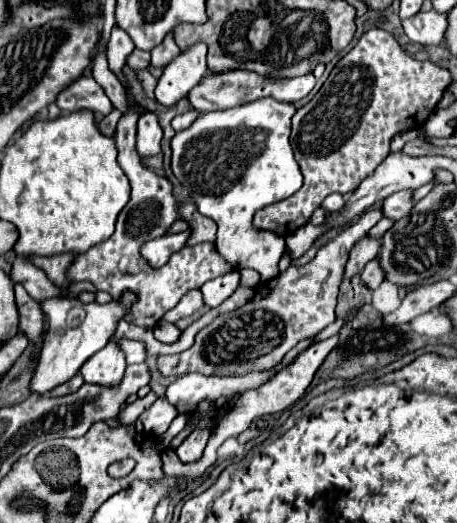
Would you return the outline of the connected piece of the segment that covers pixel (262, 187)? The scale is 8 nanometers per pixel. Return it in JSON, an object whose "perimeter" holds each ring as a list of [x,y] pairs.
{"perimeter":[[[255,100],[229,110],[199,114],[199,118],[189,128],[179,130],[171,140],[173,174],[189,190],[195,208],[217,224],[215,238],[217,252],[237,270],[239,268],[257,270],[263,282],[279,274],[279,258],[285,250],[285,238],[273,232],[255,230],[251,218],[259,208],[285,200],[303,186],[303,174],[295,162],[293,148],[289,144],[293,112],[295,112],[293,104],[281,104],[277,100]]]}

